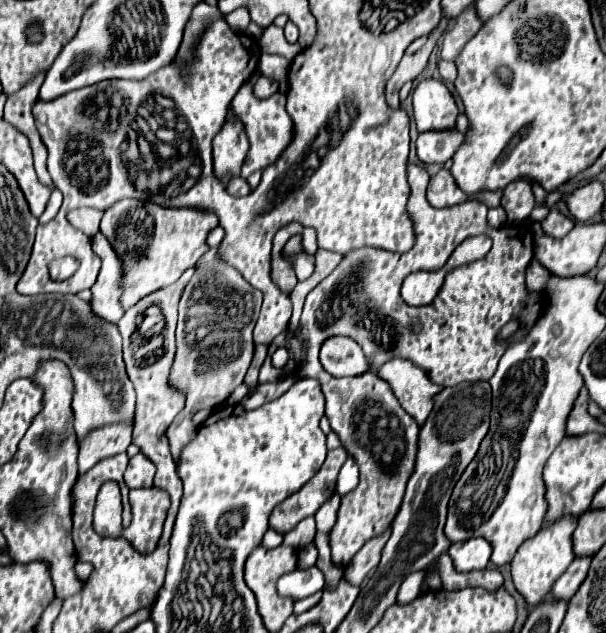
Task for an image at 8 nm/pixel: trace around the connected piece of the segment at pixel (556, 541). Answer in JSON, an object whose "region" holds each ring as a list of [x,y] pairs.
{"region":[[[564,516],[562,520],[542,528],[534,538],[526,540],[514,560],[512,560],[512,580],[516,590],[524,596],[528,606],[538,606],[546,600],[548,592],[552,590],[552,584],[564,574],[564,570],[570,566],[570,562],[576,558],[572,548],[572,532],[576,528],[574,516]]]}

